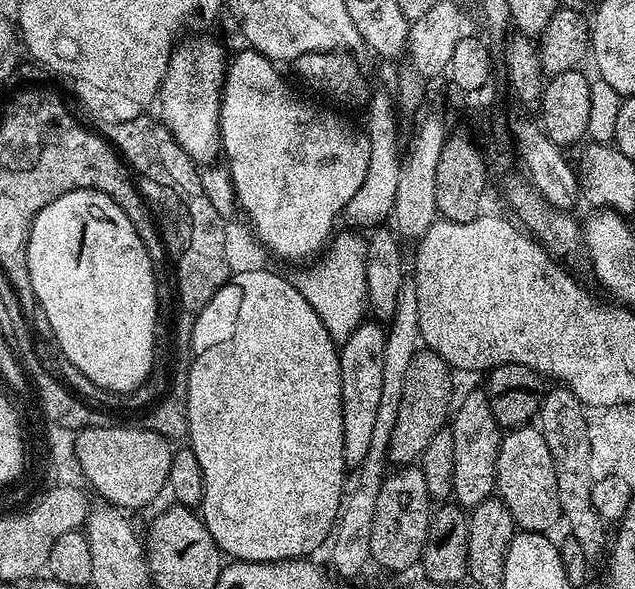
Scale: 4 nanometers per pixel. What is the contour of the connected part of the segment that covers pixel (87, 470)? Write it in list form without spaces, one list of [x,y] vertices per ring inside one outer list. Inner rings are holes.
[[[84,427],[72,440],[78,471],[106,498],[107,504],[119,509],[146,507],[168,487],[174,451],[167,436],[162,435],[142,427]]]

